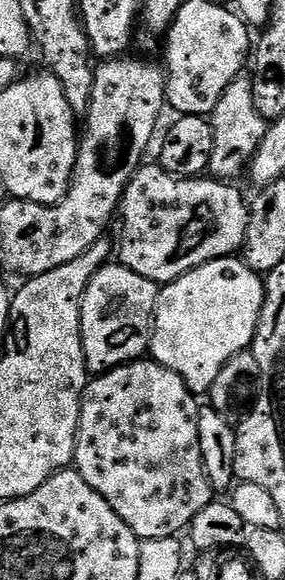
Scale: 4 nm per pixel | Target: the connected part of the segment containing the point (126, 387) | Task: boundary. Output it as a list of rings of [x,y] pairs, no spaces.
[[[151,360],[128,362],[105,374],[95,375],[80,398],[74,469],[126,520],[136,537],[175,538],[187,531],[194,516],[214,500],[214,491],[204,471],[202,444],[198,440],[198,416],[202,406],[197,395],[170,368]]]

